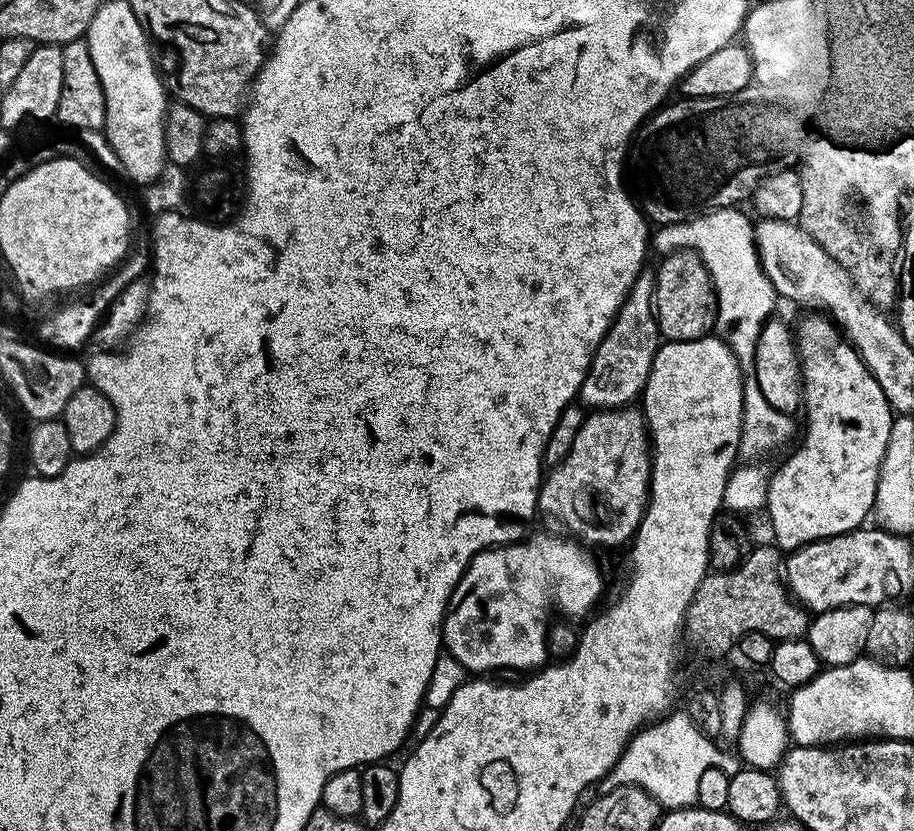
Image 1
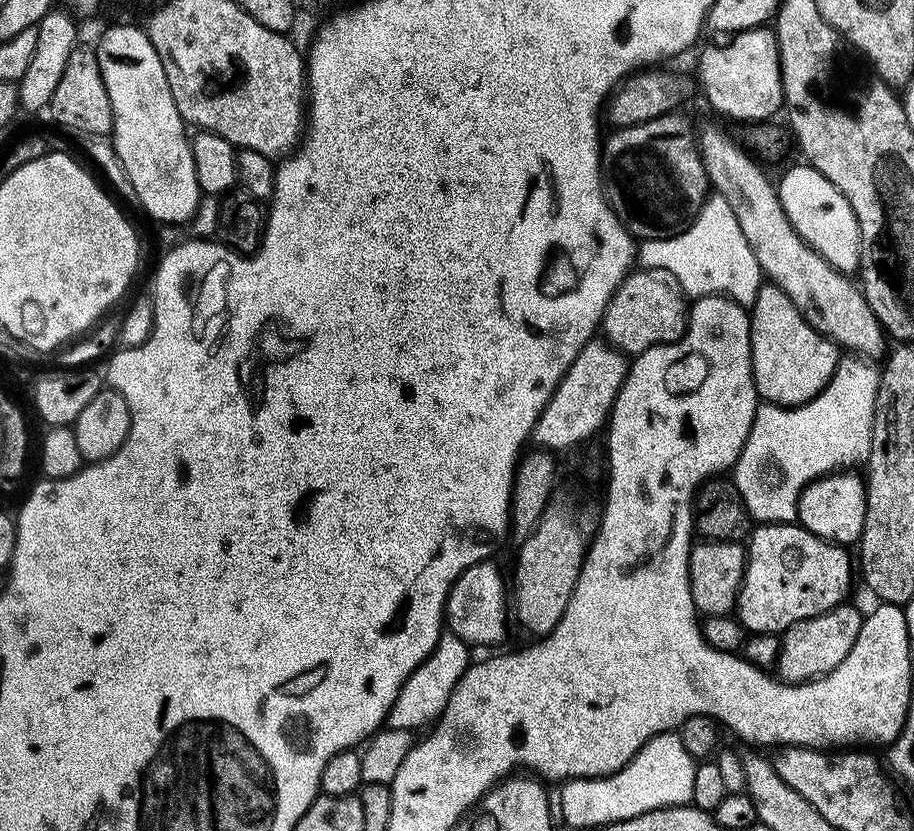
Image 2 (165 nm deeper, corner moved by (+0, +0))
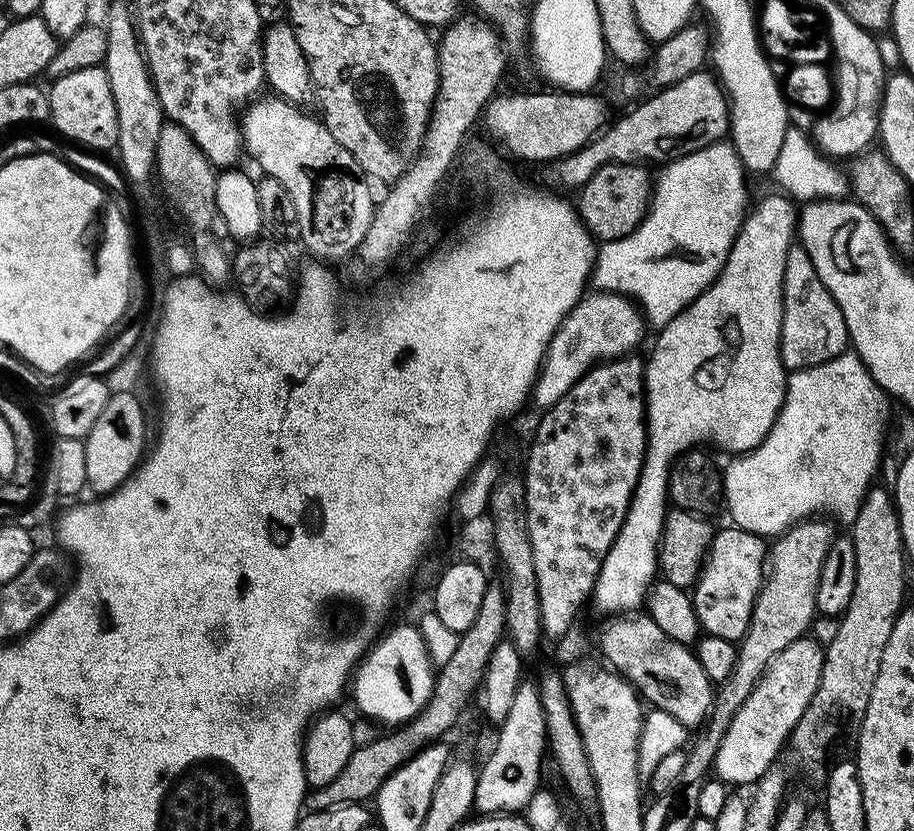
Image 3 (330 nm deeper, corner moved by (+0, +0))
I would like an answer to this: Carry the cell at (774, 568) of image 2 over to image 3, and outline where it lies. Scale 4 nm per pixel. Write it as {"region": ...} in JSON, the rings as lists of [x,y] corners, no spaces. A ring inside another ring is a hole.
{"region":[[[727,526],[715,533],[708,549],[703,569],[691,593],[692,604],[707,635],[740,642],[747,634],[755,600],[764,585],[766,575],[765,537],[735,526]]]}

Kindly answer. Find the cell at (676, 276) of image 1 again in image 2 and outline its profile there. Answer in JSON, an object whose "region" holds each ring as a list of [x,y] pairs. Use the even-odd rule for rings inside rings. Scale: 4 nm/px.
{"region":[[[655,271],[629,272],[604,311],[603,339],[624,354],[639,354],[656,344],[670,344],[678,340],[686,323],[686,300],[679,291],[672,292],[672,288],[674,290],[673,281]]]}

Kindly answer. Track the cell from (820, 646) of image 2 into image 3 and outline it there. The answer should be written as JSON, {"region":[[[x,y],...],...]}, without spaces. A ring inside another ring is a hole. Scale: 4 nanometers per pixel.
{"region":[[[810,639],[792,642],[769,662],[753,692],[734,714],[717,748],[715,779],[728,786],[752,786],[777,763],[788,736],[794,726],[798,726],[802,714],[806,714],[806,706],[810,706],[810,698],[814,698],[814,690],[818,690],[818,682],[822,678],[824,648],[818,641]]]}

